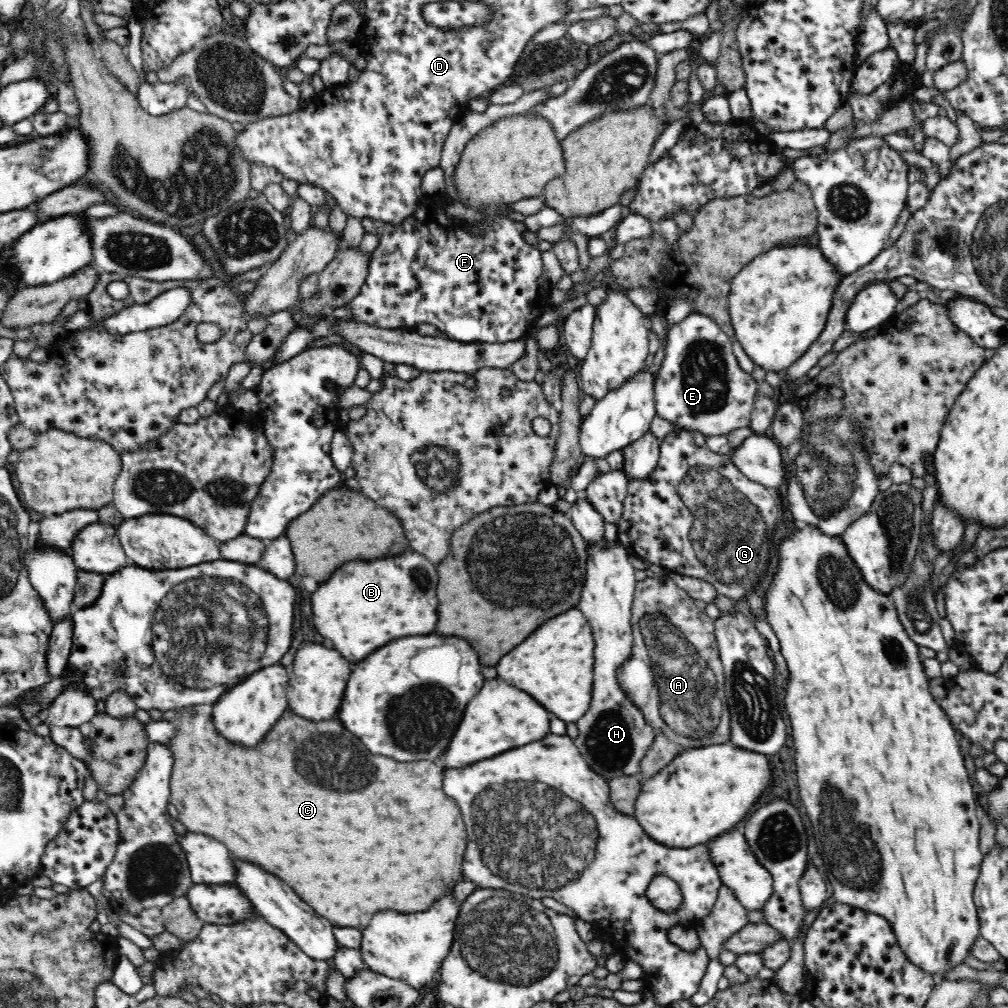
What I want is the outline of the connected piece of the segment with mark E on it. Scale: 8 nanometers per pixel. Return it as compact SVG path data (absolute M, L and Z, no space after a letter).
M692 312L674 324L667 336L664 361L654 379L657 415L676 429L700 432L708 438L750 427L759 385L740 368L732 350L734 342L734 337L728 337L714 320L700 313Z

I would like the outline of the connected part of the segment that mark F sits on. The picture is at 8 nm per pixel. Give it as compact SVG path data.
M419 205L416 208L416 212L412 216L408 216L404 222L400 224L388 224L387 222L382 222L380 220L372 220L371 218L362 218L362 227L366 231L368 238L375 238L377 236L377 245L372 245L370 251L370 266L368 266L368 276L364 284L361 286L360 292L350 301L350 304L344 307L338 307L334 309L331 315L322 317L316 322L316 325L312 330L305 330L303 328L292 331L291 334L286 338L286 341L280 346L280 349L272 357L276 357L276 364L283 364L288 362L290 358L296 357L298 354L304 352L304 349L309 348L309 343L315 339L320 339L321 337L327 337L332 334L332 321L337 321L338 319L344 319L344 321L356 321L364 322L369 326L376 326L384 330L416 330L417 326L423 322L429 322L433 326L436 326L438 331L444 332L447 339L457 342L476 342L476 343L489 343L489 344L505 344L511 341L522 340L529 332L531 326L533 326L536 321L540 318L544 311L548 309L548 306L553 306L555 304L561 304L566 301L567 291L558 289L555 284L552 284L546 279L544 279L544 264L542 263L542 251L538 251L536 246L529 245L524 241L522 233L527 230L524 223L513 221L507 216L498 217L493 220L487 221L484 229L488 229L488 232L484 232L482 236L474 236L469 231L469 223L464 221L458 222L458 219L451 219L446 217L445 214L432 213L427 207Z

